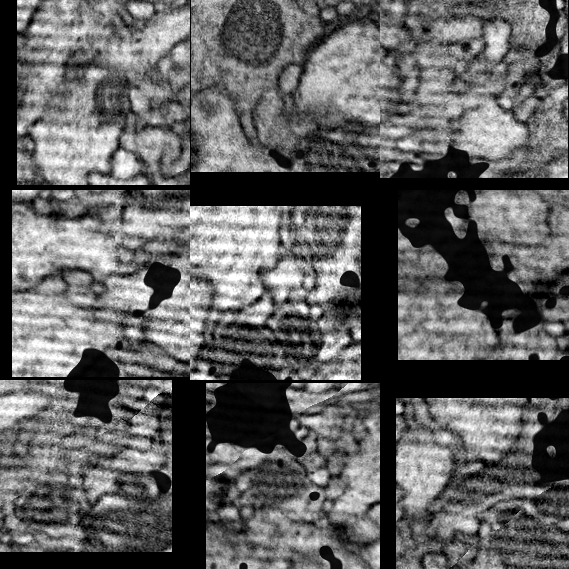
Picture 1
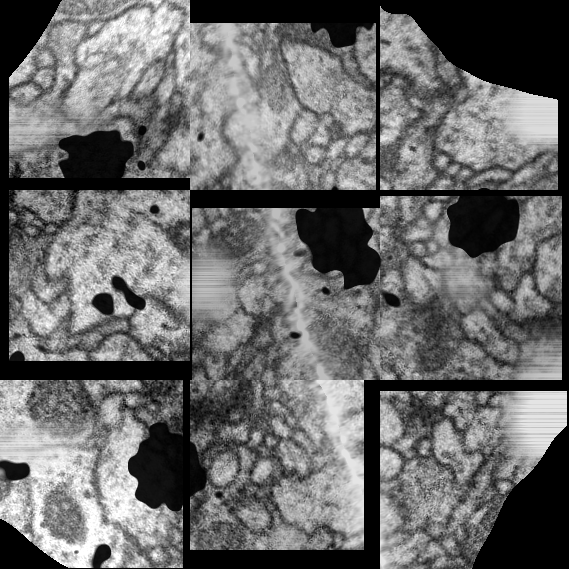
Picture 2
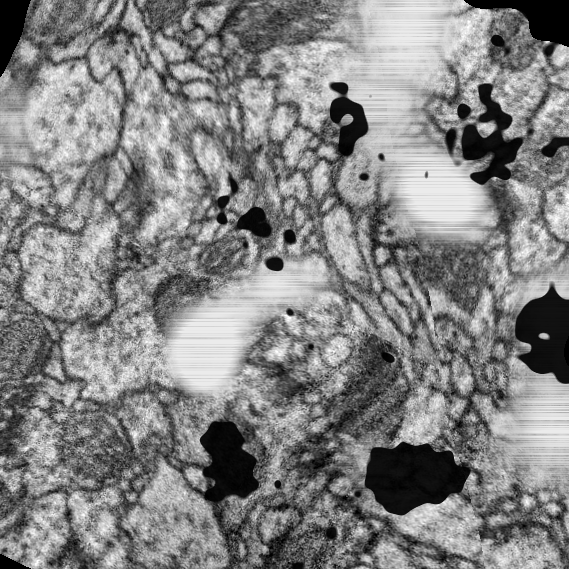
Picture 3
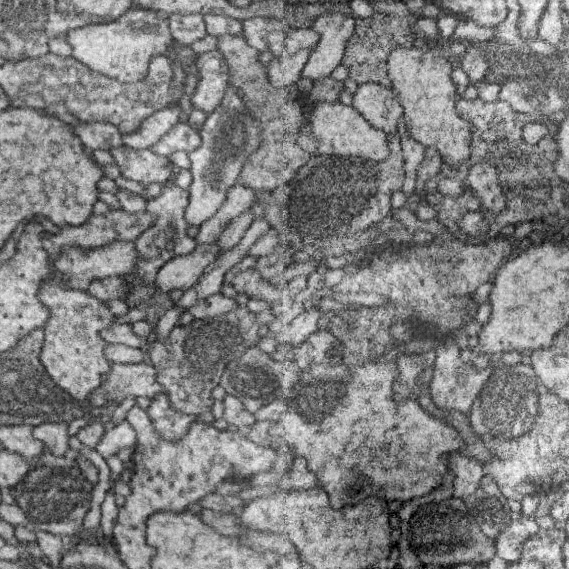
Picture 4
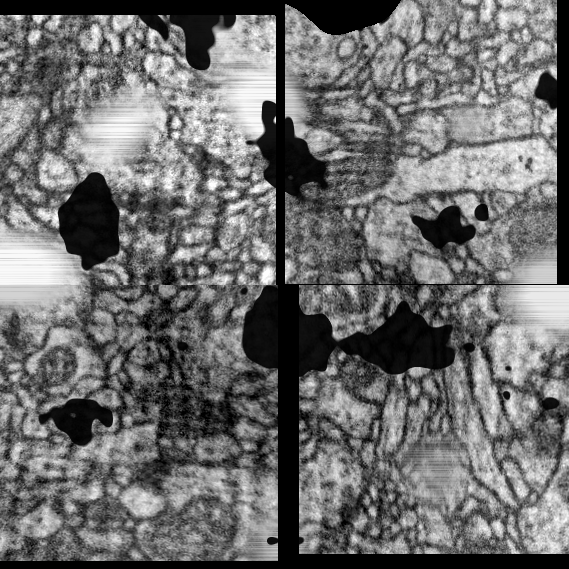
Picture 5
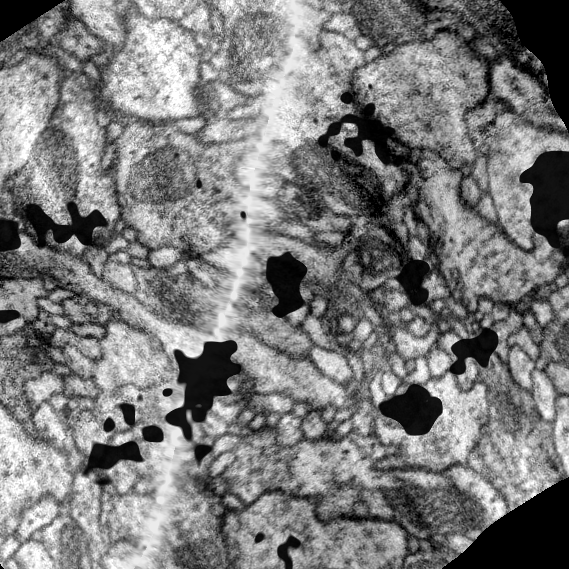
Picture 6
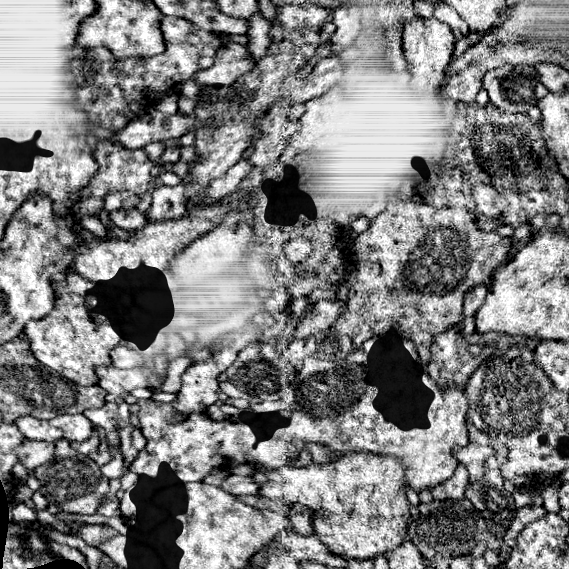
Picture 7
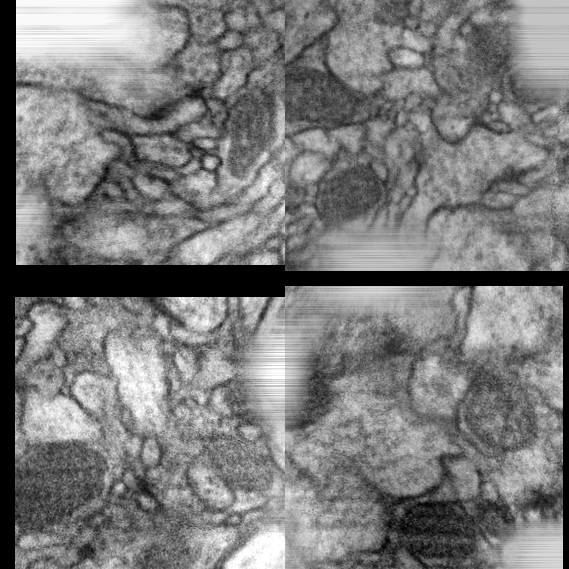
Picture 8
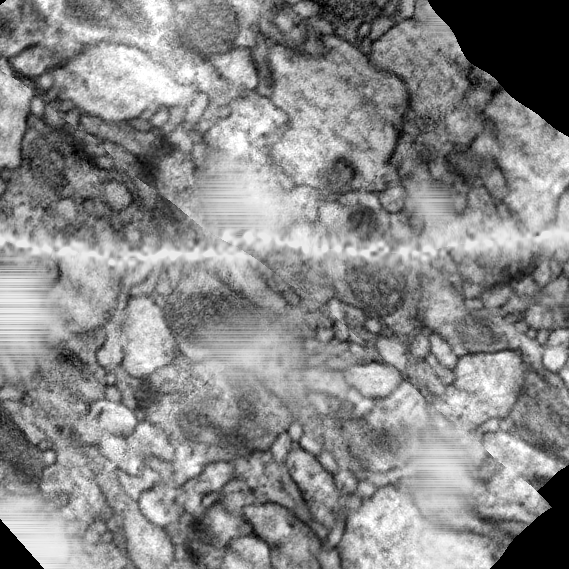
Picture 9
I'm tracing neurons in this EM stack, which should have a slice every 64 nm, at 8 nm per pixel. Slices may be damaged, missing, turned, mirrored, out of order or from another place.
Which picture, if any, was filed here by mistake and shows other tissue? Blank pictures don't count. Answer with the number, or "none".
5

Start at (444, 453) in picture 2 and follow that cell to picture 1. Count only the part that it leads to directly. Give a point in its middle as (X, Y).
(497, 31)

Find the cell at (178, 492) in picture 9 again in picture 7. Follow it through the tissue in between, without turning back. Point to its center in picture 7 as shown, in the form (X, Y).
(239, 1)

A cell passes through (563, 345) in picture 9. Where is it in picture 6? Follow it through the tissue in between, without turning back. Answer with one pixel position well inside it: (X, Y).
(521, 364)

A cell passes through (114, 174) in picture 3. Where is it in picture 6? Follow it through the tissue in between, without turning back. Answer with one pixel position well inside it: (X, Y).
(479, 170)

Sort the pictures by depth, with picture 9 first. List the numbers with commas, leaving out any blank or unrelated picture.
9, 2, 4, 8, 3, 7, 1, 6

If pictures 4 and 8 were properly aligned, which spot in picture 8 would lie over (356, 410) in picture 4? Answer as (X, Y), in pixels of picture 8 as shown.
(333, 417)

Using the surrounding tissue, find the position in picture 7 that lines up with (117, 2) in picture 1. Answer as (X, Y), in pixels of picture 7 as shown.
(100, 212)

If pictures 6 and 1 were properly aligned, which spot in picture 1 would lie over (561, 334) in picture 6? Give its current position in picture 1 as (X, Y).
(290, 477)

